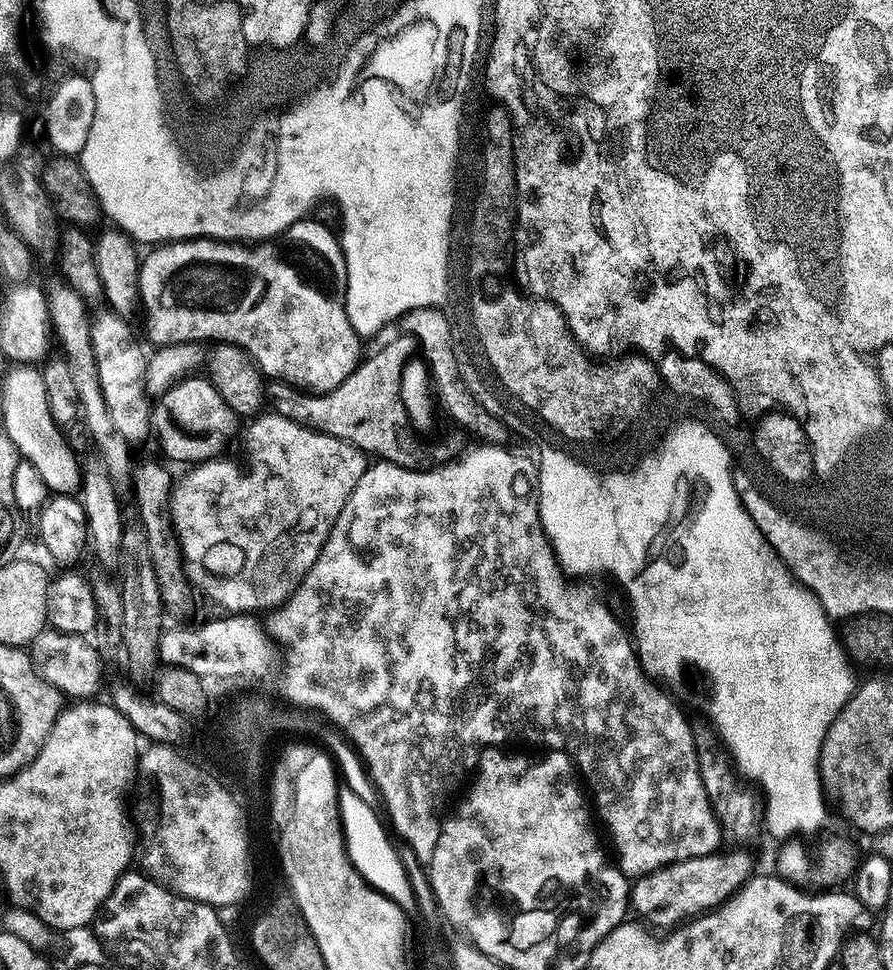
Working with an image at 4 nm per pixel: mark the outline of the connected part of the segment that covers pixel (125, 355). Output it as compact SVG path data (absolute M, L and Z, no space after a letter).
M104 310L100 317L92 320L92 345L98 362L98 378L114 426L130 442L144 440L150 436L152 408L147 389L144 388L148 356L132 333L133 325L111 310Z

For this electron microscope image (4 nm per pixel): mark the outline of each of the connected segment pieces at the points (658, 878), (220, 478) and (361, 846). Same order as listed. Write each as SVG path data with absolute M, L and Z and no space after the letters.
M717 850L710 856L699 856L690 860L683 860L677 864L667 864L665 868L660 868L656 872L647 872L646 875L639 877L630 888L631 911L633 913L637 912L641 916L637 917L641 921L647 922L653 929L671 930L685 923L689 918L695 918L719 908L725 900L729 900L754 874L750 853L724 851Z
M271 410L257 415L249 424L252 425L249 426L248 433L244 436L244 465L241 468L234 461L224 460L225 458L205 460L202 464L189 467L187 469L188 476L182 477L181 480L179 477L178 483L172 489L172 525L176 530L176 536L180 539L180 549L184 555L189 577L201 593L204 591L214 603L221 604L224 607L223 611L228 614L260 614L263 608L275 610L303 585L304 575L312 569L314 562L320 556L322 546L326 542L338 514L342 514L342 506L346 506L346 502L351 500L354 486L358 486L362 474L370 463L366 453L361 448L354 447L348 440L339 440L336 436L318 432L315 428L294 422L290 418L282 418Z
M341 783L339 790L339 812L340 824L343 826L344 842L347 846L347 854L351 860L351 864L362 874L363 878L372 888L378 889L389 900L396 902L406 914L416 912L416 900L413 899L413 890L410 886L409 879L406 878L405 868L402 866L401 860L397 856L396 847L393 841L388 840L388 836L376 816L375 807L359 798L354 790L350 789L348 784Z

